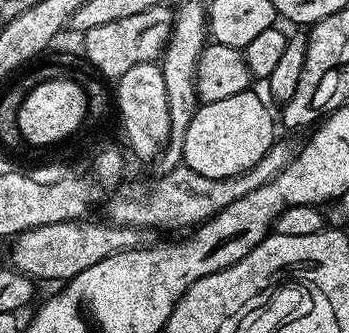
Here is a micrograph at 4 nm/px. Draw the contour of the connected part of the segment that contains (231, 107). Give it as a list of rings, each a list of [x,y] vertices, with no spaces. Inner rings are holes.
[[[249,90],[234,94],[234,98],[222,98],[222,102],[200,104],[184,139],[183,167],[206,174],[206,178],[230,178],[250,170],[277,139],[268,108]]]

